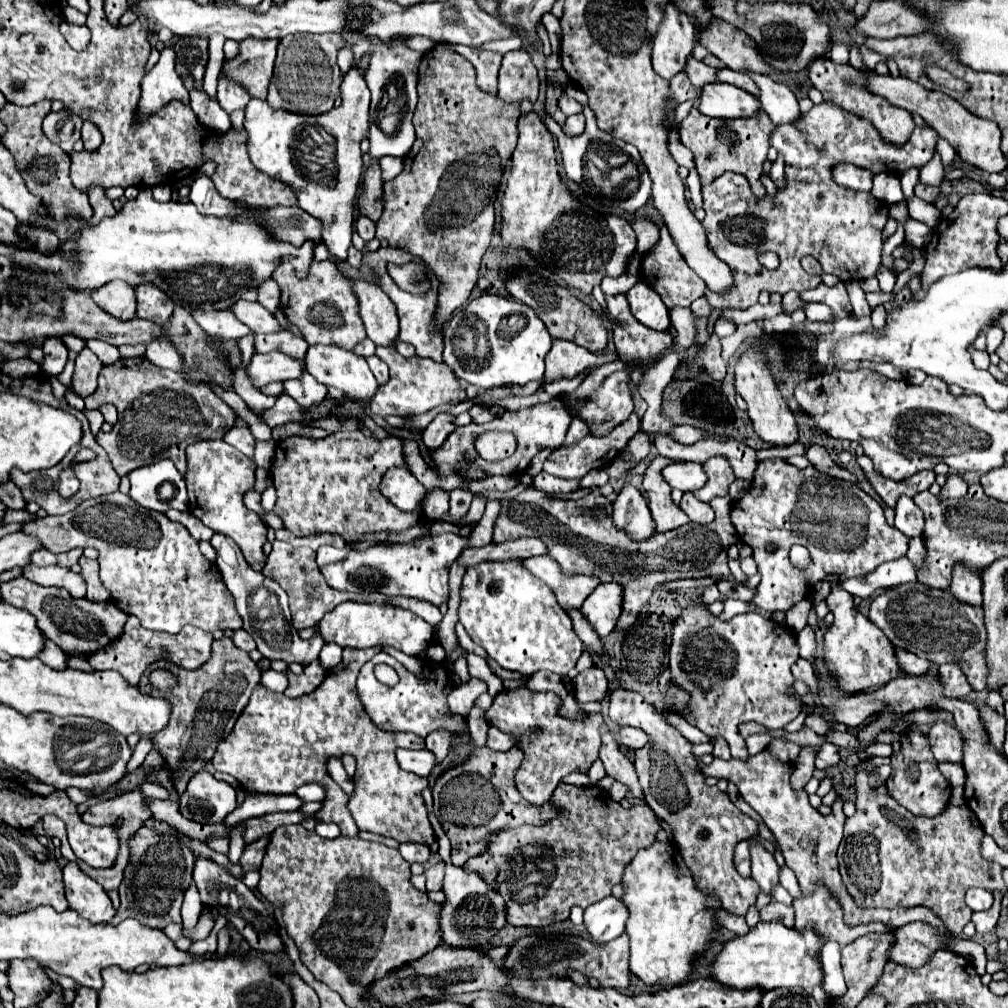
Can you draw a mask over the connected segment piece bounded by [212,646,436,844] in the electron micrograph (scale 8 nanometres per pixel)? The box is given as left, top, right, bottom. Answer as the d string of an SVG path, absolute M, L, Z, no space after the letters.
M374 646L374 648L366 648L366 650L358 650L358 648L344 648L344 656L342 662L332 668L324 682L310 694L304 694L300 698L286 698L284 694L272 692L266 686L256 686L248 706L242 710L240 718L236 720L230 736L226 740L222 740L222 744L218 746L212 764L218 772L224 772L235 777L244 790L254 790L254 792L266 792L266 794L294 794L296 788L306 780L306 776L314 774L314 778L326 778L324 782L328 782L328 772L326 772L326 760L330 756L342 756L342 754L350 754L354 758L358 758L358 770L354 774L354 792L348 798L346 792L332 780L324 786L326 790L326 798L322 800L322 808L316 814L316 822L334 822L340 826L342 836L358 836L358 828L366 830L366 832L374 832L380 836L388 836L394 838L398 842L420 842L420 844L432 844L436 840L434 828L428 820L428 810L426 810L426 802L422 798L422 792L428 788L428 778L420 778L416 774L410 774L406 770L402 770L400 766L394 766L394 750L396 748L412 748L412 750L422 750L424 748L424 738L420 736L408 736L402 732L386 732L380 730L372 724L372 720L366 716L366 712L362 710L362 704L358 700L356 694L356 676L360 672L360 668L374 656L378 654L382 648Z

